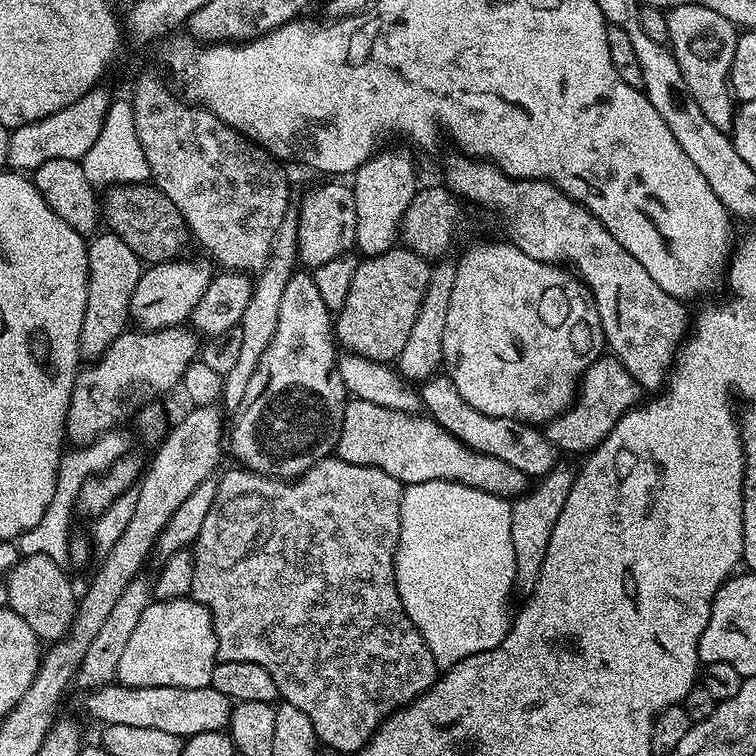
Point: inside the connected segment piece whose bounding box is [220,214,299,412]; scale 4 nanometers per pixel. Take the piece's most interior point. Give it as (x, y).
(259, 322)

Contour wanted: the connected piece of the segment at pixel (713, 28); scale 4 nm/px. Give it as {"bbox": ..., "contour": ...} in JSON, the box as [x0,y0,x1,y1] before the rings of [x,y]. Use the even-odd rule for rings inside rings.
{"bbox":[666,2,738,130],"contour":[[[689,2],[686,6],[669,8],[666,12],[668,18],[668,44],[684,75],[686,86],[702,109],[702,114],[714,122],[714,126],[728,130],[732,121],[736,119],[738,111],[737,101],[728,86],[730,66],[734,62],[736,37],[738,29],[722,14],[702,6],[698,2]]]}

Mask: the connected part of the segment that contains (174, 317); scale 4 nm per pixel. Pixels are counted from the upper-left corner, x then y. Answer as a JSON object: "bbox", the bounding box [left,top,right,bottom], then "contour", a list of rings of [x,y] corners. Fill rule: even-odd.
{"bbox":[130,258,214,332],"contour":[[[177,258],[145,267],[130,298],[131,323],[145,332],[183,325],[191,317],[194,306],[198,306],[198,298],[206,294],[206,286],[214,275],[213,265],[204,260],[188,260],[183,264],[183,259]]]}

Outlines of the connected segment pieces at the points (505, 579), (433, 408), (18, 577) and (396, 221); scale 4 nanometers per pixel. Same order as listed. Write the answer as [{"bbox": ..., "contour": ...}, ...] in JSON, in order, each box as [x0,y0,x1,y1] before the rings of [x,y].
[{"bbox":[396,480,516,670],"contour":[[[435,480],[421,484],[409,484],[404,488],[404,497],[400,503],[400,541],[396,547],[396,585],[402,606],[414,622],[418,634],[430,646],[430,654],[434,654],[434,662],[441,669],[447,670],[462,658],[473,656],[486,648],[498,646],[504,640],[504,635],[510,627],[510,612],[508,616],[508,599],[514,596],[516,583],[516,567],[514,566],[514,542],[510,538],[511,503],[503,496],[495,496],[454,480]]]},{"bbox":[418,374,558,478],"contour":[[[446,374],[431,376],[419,385],[418,391],[427,415],[437,420],[441,428],[454,434],[456,440],[460,440],[467,448],[502,458],[510,462],[514,470],[522,470],[529,478],[545,476],[551,468],[557,467],[558,449],[539,427],[526,424],[523,420],[491,416],[474,410],[474,406],[470,406],[470,402],[458,394],[454,382]]]},{"bbox":[3,554,78,642],"contour":[[[42,554],[21,555],[9,568],[3,581],[8,595],[8,607],[30,625],[30,630],[34,630],[41,642],[61,640],[72,625],[72,619],[76,617],[78,592],[72,589],[67,574],[60,568],[63,567],[57,561]]]},{"bbox":[350,148,418,257],"contour":[[[396,148],[389,152],[377,151],[356,169],[350,187],[354,194],[354,210],[358,214],[356,248],[364,251],[365,257],[377,256],[393,248],[400,235],[402,214],[406,214],[406,206],[410,206],[418,190],[416,168],[411,158]]]}]

